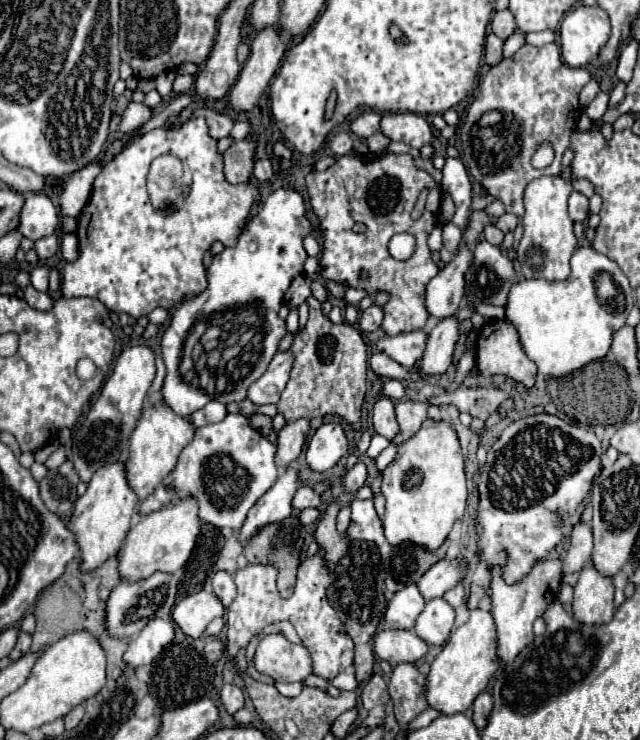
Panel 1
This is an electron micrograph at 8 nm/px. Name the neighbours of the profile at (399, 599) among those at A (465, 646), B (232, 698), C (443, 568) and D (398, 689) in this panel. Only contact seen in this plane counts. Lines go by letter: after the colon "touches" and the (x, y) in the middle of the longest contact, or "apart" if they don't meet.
A: apart
B: apart
C: touches (421, 592)
D: apart

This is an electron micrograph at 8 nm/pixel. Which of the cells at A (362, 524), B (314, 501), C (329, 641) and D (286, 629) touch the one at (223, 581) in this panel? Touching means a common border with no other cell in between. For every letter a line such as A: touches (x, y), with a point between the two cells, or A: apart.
A: apart
B: apart
C: touches (236, 590)
D: apart

